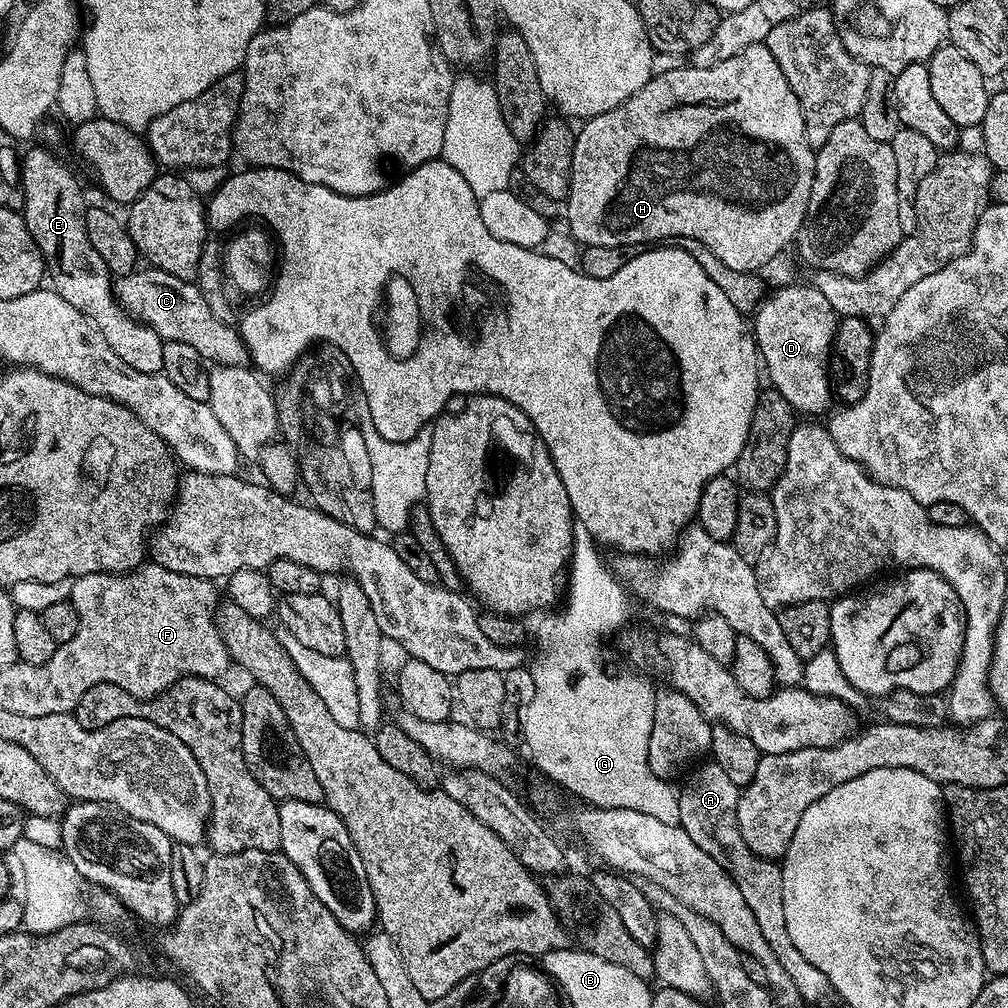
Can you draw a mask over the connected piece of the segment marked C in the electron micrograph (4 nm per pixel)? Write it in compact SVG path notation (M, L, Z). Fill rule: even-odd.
M140 266L136 271L119 277L114 291L116 301L135 320L149 324L165 341L186 342L186 346L194 346L200 357L213 365L244 366L249 363L248 351L239 331L216 317L214 309L193 281L174 278L174 274L166 274L166 270L161 268Z

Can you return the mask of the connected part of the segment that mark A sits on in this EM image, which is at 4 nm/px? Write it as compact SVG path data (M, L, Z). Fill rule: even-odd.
M715 762L701 763L684 782L684 789L681 787L678 792L680 827L686 830L686 834L690 834L690 838L694 838L694 843L706 850L706 854L710 854L710 858L714 858L714 862L718 862L718 866L722 866L722 870L726 870L726 874L730 874L730 878L734 878L738 890L742 890L742 898L746 898L746 906L750 906L758 926L762 926L762 935L766 942L770 942L770 950L774 950L778 962L782 962L786 974L790 974L801 1001L807 1005L826 999L830 996L826 974L822 974L818 966L806 962L806 958L802 958L801 952L798 951L798 946L790 942L790 934L786 930L786 910L782 910L780 864L756 856L750 846L742 842L742 830L738 830L736 817L742 789L734 786L734 782L730 782L730 777L722 771L722 766Z

